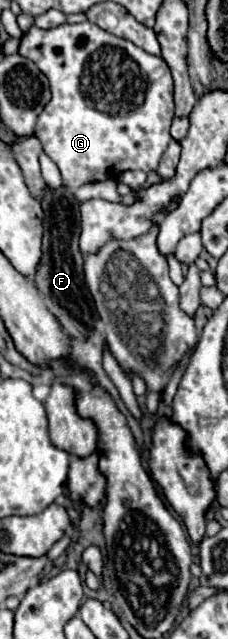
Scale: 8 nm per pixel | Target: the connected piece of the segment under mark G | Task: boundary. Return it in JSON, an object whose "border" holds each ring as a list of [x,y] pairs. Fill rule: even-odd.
{"border":[[[89,21],[79,25],[63,23],[47,31],[33,25],[27,33],[23,33],[17,53],[31,59],[49,79],[51,101],[43,107],[37,119],[35,137],[41,141],[43,151],[59,167],[63,183],[69,189],[77,189],[93,181],[115,179],[115,175],[127,169],[141,169],[145,173],[157,169],[161,155],[171,141],[169,119],[175,111],[173,77],[159,55],[151,55],[127,39],[109,35]]]}

